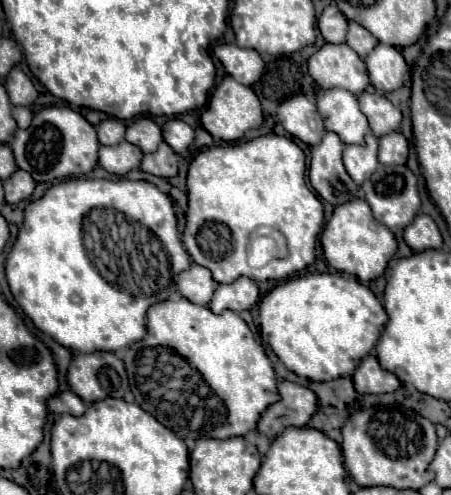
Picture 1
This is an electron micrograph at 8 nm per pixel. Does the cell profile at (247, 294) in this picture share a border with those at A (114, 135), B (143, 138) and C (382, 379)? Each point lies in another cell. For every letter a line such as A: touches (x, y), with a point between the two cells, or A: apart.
A: apart
B: apart
C: apart

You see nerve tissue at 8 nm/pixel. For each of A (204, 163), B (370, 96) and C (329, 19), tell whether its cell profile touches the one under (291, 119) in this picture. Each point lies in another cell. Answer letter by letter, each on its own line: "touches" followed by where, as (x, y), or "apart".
A: touches (289, 135)
B: apart
C: apart

